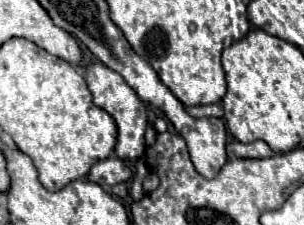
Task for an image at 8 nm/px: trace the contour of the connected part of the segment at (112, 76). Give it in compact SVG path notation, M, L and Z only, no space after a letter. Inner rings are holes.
M93 62L85 66L85 80L93 94L93 102L109 112L113 120L117 122L119 136L117 136L117 156L123 160L137 160L145 154L145 128L147 128L147 110L145 104L139 100L139 96L133 92L133 88L123 80L121 74L113 72L111 68L103 66L101 62Z

